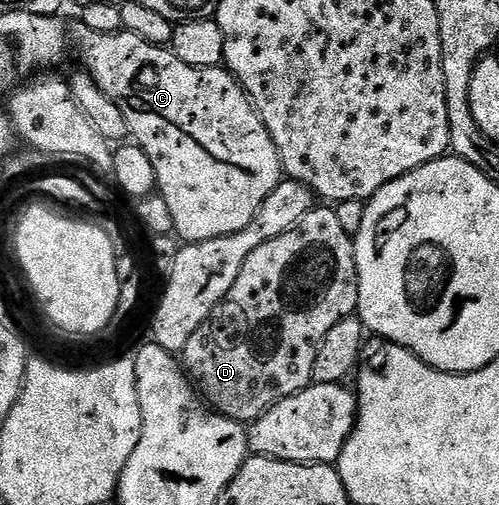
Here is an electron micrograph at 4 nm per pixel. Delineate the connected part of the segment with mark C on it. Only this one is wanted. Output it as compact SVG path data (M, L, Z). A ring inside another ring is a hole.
M82 21L76 22L75 51L87 74L97 81L99 91L125 113L130 138L153 161L155 186L169 204L175 235L189 244L213 241L213 237L225 237L245 229L257 209L261 209L265 197L277 189L284 173L269 129L265 129L250 97L231 72L222 66L190 67L167 47L154 47L124 30L115 35L93 33Z

